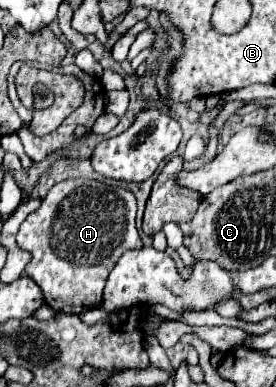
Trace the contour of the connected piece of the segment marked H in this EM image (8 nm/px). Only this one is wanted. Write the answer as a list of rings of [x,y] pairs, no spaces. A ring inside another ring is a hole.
[[[63,180],[49,190],[39,210],[29,214],[17,232],[17,244],[33,254],[31,262],[25,268],[25,274],[39,284],[47,306],[51,306],[55,312],[79,316],[85,310],[97,308],[101,304],[107,276],[121,258],[121,254],[129,250],[141,250],[143,246],[135,228],[135,210],[137,198],[131,190],[121,186],[109,186],[99,180]]]

